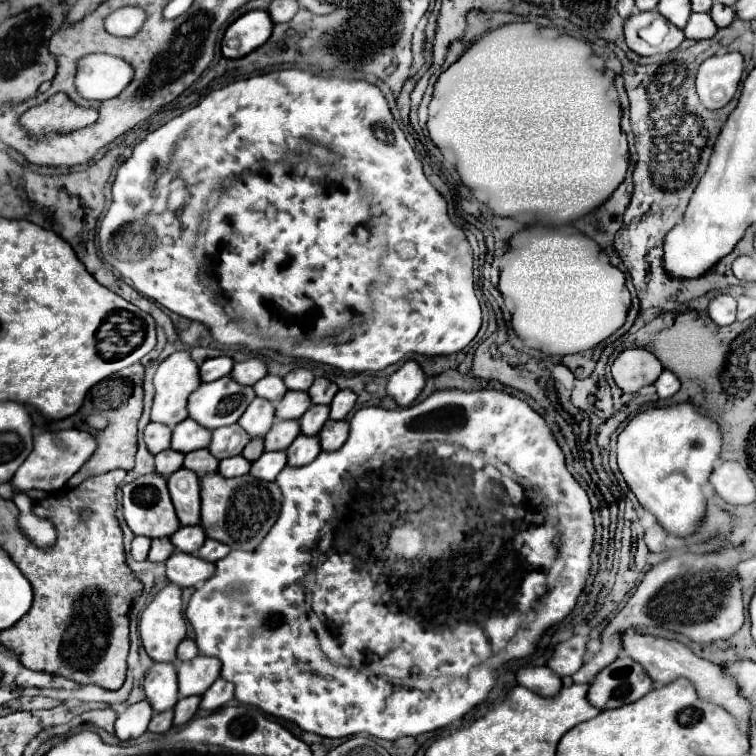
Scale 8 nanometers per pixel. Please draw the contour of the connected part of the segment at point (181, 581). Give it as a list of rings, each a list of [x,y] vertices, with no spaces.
[[[175,551],[165,565],[167,579],[179,587],[195,587],[199,581],[207,581],[215,573],[213,563],[181,551]]]

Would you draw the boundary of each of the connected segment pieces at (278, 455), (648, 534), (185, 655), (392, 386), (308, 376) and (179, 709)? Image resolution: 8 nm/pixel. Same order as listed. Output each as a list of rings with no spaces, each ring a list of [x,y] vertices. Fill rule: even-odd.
[[[271,451],[271,453],[263,453],[257,461],[253,461],[251,465],[251,475],[259,477],[259,481],[275,481],[275,477],[279,475],[279,471],[287,465],[287,455],[283,451]]]
[[[655,523],[651,529],[645,531],[645,543],[651,551],[663,551],[665,549],[665,537],[667,537],[667,533],[661,529],[659,523]]]
[[[183,639],[181,643],[179,643],[179,647],[177,647],[177,661],[181,663],[181,661],[189,661],[189,659],[193,659],[193,657],[197,657],[197,645],[195,645],[195,641],[193,639]]]
[[[407,361],[401,369],[397,369],[387,381],[387,395],[399,407],[409,407],[425,385],[425,373],[415,361]]]
[[[295,369],[283,377],[283,383],[291,391],[307,391],[313,383],[313,373],[307,369]]]
[[[185,697],[185,699],[179,699],[177,705],[173,707],[173,713],[175,713],[175,719],[173,719],[173,725],[185,725],[187,721],[193,719],[197,707],[199,707],[199,701],[201,697]]]

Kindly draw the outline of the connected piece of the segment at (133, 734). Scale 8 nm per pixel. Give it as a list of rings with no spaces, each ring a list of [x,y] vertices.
[[[139,701],[135,705],[129,705],[115,721],[115,735],[119,741],[137,739],[147,731],[147,725],[151,721],[153,709],[147,701]]]

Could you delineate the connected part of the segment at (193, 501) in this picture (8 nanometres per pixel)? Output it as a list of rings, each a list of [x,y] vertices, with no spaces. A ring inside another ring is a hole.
[[[189,469],[175,471],[169,479],[169,493],[179,517],[181,525],[195,525],[199,523],[199,477]]]

